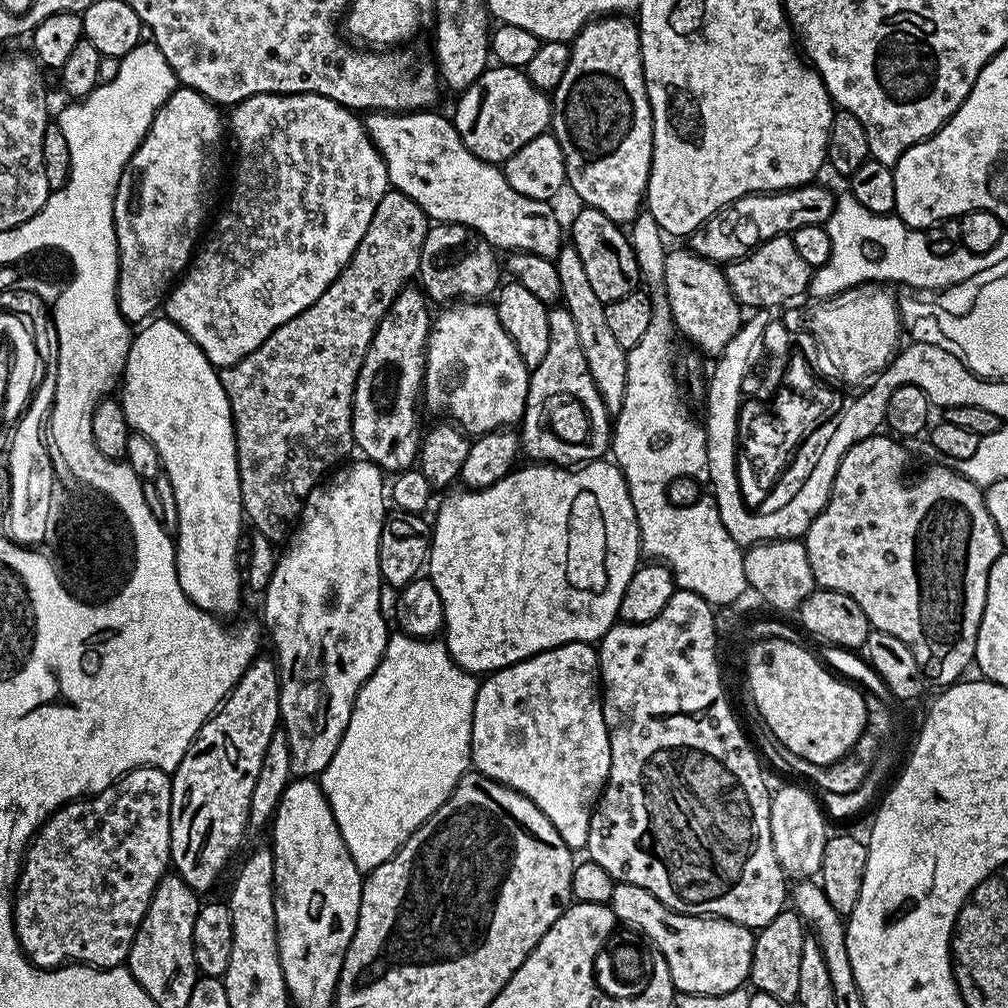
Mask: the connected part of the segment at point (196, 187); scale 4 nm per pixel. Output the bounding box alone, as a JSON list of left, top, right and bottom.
[114,87,222,322]

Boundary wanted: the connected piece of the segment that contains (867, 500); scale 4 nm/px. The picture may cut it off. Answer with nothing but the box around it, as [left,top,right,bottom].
[802,434,1002,686]

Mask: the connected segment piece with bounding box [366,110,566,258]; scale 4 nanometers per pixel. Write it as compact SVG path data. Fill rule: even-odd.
M417 110L414 112L373 112L367 117L366 127L368 137L372 140L372 145L380 152L380 157L384 160L384 165L388 171L388 183L395 191L406 194L406 198L410 198L414 202L418 202L418 206L423 210L429 221L443 222L446 224L465 224L467 228L472 228L479 234L485 236L492 243L493 248L497 250L511 250L514 252L529 252L530 254L538 254L539 256L547 256L554 258L560 253L562 245L566 240L566 232L560 229L560 220L556 217L553 206L547 200L535 200L534 198L526 198L522 194L518 194L518 190L514 190L514 186L510 186L510 182L506 182L503 171L497 165L487 164L482 158L478 158L468 149L462 142L462 138L458 134L455 123L451 119L448 120L444 116L439 116L436 110Z

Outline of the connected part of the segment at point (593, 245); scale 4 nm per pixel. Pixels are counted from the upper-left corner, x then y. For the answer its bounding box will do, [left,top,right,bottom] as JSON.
[571,206,642,305]

